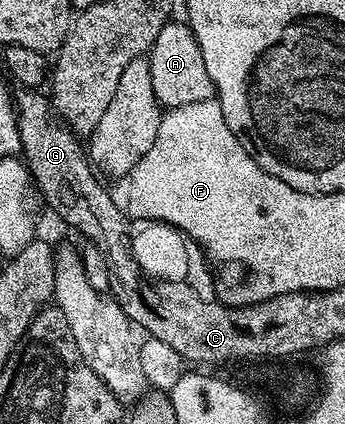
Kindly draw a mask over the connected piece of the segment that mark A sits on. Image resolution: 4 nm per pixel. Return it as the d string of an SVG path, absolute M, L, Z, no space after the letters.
M188 22L165 23L163 29L159 29L159 37L155 37L153 46L149 48L147 58L151 69L151 85L162 108L172 109L214 98L213 82L207 71L207 65L203 63L199 41L193 35Z

